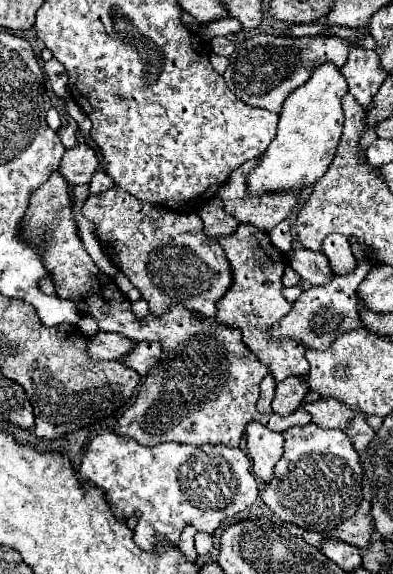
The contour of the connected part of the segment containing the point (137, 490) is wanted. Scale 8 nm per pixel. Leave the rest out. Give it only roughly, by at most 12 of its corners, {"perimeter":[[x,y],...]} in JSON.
{"perimeter":[[102,434],[82,458],[134,542],[214,536],[254,504],[240,448]]}

